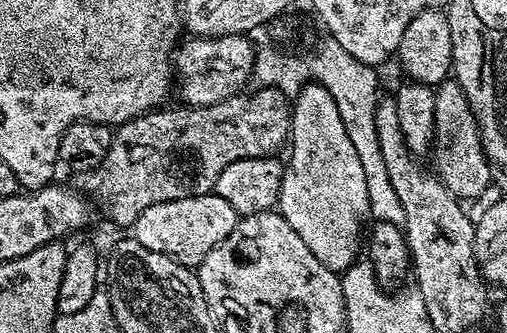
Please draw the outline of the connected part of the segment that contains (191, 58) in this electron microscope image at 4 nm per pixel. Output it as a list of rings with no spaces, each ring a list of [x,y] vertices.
[[[248,35],[239,36],[194,36],[185,38],[175,49],[175,92],[181,95],[182,105],[198,108],[199,106],[215,106],[215,102],[223,102],[227,98],[238,95],[245,83],[253,80],[253,63],[256,60],[255,45]]]

